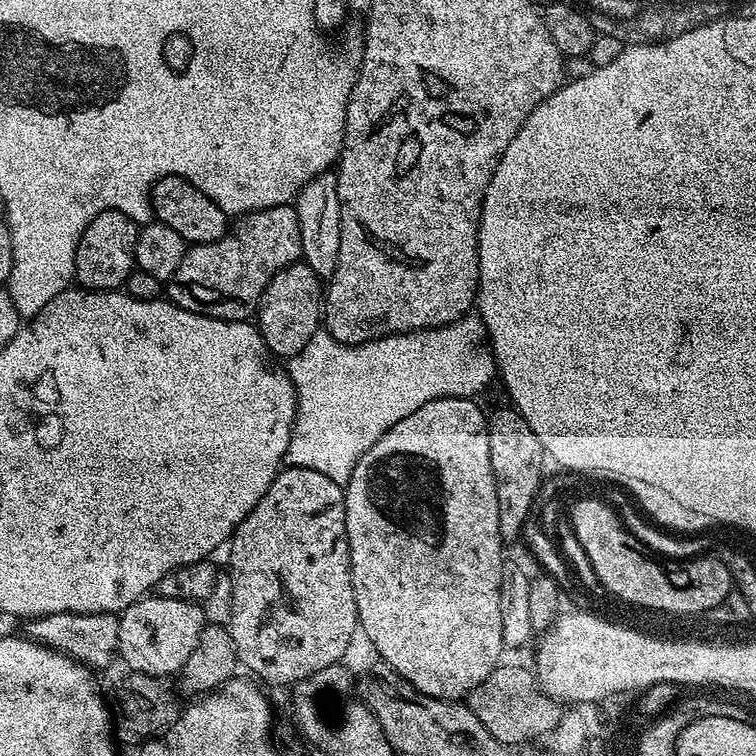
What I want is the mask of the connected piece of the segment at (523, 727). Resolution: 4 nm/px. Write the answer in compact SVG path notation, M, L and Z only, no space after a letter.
M497 666L484 681L467 697L466 703L472 713L490 730L490 734L498 742L509 746L529 745L533 740L539 739L556 730L561 723L561 705L540 689L533 669L504 668Z

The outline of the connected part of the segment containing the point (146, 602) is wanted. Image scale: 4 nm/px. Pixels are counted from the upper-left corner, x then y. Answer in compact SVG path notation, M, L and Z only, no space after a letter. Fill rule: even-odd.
M149 594L119 613L118 656L128 670L147 676L171 677L190 658L206 623L200 604Z

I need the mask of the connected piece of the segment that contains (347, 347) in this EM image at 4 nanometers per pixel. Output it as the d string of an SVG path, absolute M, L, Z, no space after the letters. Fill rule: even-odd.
M467 314L460 320L455 320L453 324L444 324L440 328L423 328L417 332L399 332L393 336L367 340L365 344L340 344L326 330L321 330L314 334L314 338L310 338L310 342L306 342L306 346L302 346L302 350L298 350L296 356L287 361L286 371L288 377L292 379L292 385L296 391L296 421L292 427L292 437L286 457L287 463L293 468L318 470L318 474L326 474L326 478L330 478L330 482L344 486L352 476L354 466L358 466L362 454L366 454L366 450L370 450L370 446L374 446L374 442L378 442L378 438L382 438L382 434L386 434L386 430L390 430L390 426L394 426L394 422L402 422L402 418L407 418L409 414L414 413L414 410L426 405L426 402L434 402L435 399L447 396L479 397L479 392L491 382L492 376L494 380L498 369L496 355L492 353L492 346L488 339L488 332L484 329L483 320L479 315Z

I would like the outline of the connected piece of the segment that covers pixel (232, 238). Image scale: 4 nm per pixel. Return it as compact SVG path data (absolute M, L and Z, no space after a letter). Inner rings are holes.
M292 204L245 212L218 242L194 244L185 251L178 270L167 281L166 296L179 308L203 316L248 320L255 317L270 278L300 259L298 214Z

